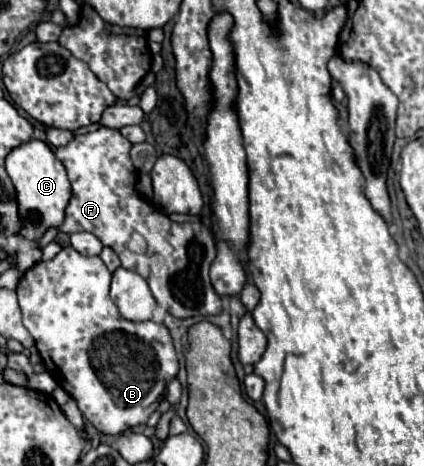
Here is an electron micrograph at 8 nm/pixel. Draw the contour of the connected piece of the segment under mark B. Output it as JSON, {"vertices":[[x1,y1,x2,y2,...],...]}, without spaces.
{"vertices":[[63,248,53,260,39,262,27,270,17,286,23,324,35,338,35,346,53,374,55,382,77,402,81,414,101,432,119,436,123,430,145,424,157,410,157,404,169,384,177,376,179,362,169,330,153,320,125,320,115,302,109,298,111,272,99,256,83,256,75,248]]}

